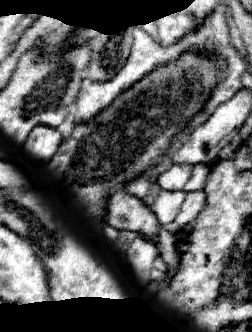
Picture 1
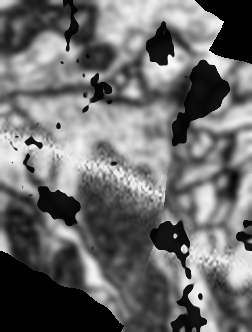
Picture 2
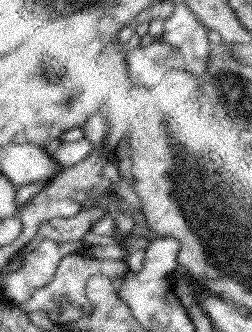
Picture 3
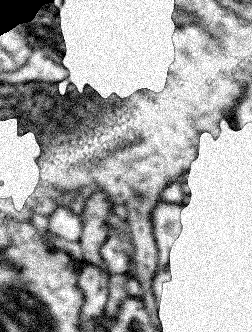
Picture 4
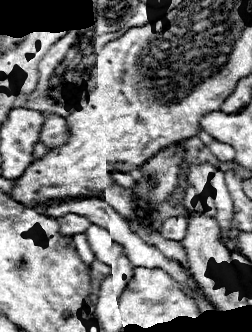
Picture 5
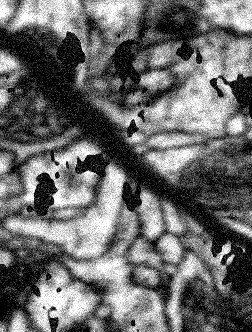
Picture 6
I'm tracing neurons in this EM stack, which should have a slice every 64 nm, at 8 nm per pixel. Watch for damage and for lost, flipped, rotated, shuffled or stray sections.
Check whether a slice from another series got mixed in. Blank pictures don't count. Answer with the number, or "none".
6

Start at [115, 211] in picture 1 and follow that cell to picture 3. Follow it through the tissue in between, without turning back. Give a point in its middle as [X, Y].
[60, 229]

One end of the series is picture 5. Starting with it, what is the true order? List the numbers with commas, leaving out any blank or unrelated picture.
5, 3, 2, 4, 1

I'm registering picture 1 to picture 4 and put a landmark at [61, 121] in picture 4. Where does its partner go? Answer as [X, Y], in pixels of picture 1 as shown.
[147, 110]

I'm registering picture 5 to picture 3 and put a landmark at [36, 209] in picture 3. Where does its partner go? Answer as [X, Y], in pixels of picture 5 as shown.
[154, 240]

